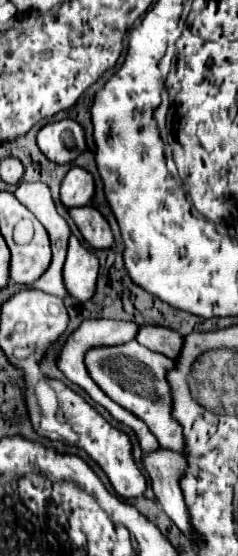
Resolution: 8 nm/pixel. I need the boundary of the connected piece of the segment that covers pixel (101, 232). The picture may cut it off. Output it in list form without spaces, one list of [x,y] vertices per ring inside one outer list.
[[[76,206],[76,208],[68,208],[68,214],[74,220],[74,224],[78,226],[78,230],[82,232],[84,240],[92,248],[110,248],[114,244],[112,230],[96,208]]]

